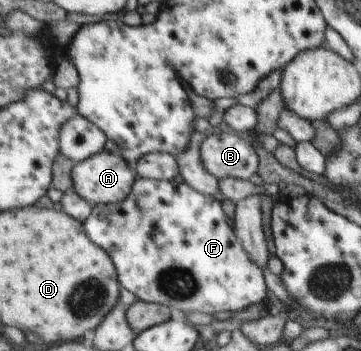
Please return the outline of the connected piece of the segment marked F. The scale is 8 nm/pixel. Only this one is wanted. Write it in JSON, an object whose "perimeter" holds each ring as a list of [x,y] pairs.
{"perimeter":[[[138,176],[136,182],[134,182],[134,186],[132,186],[132,190],[130,190],[130,194],[126,196],[126,198],[122,202],[118,202],[118,204],[110,203],[110,204],[96,204],[93,205],[92,212],[90,216],[86,218],[83,222],[84,232],[90,237],[90,240],[94,241],[94,244],[97,244],[110,256],[110,260],[114,263],[115,271],[117,272],[118,282],[124,289],[128,289],[132,294],[137,296],[137,300],[142,300],[144,302],[150,302],[154,304],[162,304],[164,306],[168,306],[168,308],[176,308],[176,310],[180,310],[180,312],[204,312],[207,314],[216,314],[216,312],[236,312],[241,311],[248,306],[254,306],[254,304],[262,303],[266,296],[266,280],[264,279],[264,274],[262,274],[262,270],[250,260],[250,256],[246,254],[246,250],[244,250],[244,246],[238,242],[238,238],[236,238],[236,234],[234,234],[234,228],[232,228],[231,220],[226,216],[226,212],[224,212],[224,208],[222,208],[222,204],[220,201],[213,198],[212,195],[202,194],[198,192],[198,190],[192,190],[192,187],[183,182],[176,183],[175,181],[159,181],[154,179],[145,179],[144,177]]]}

